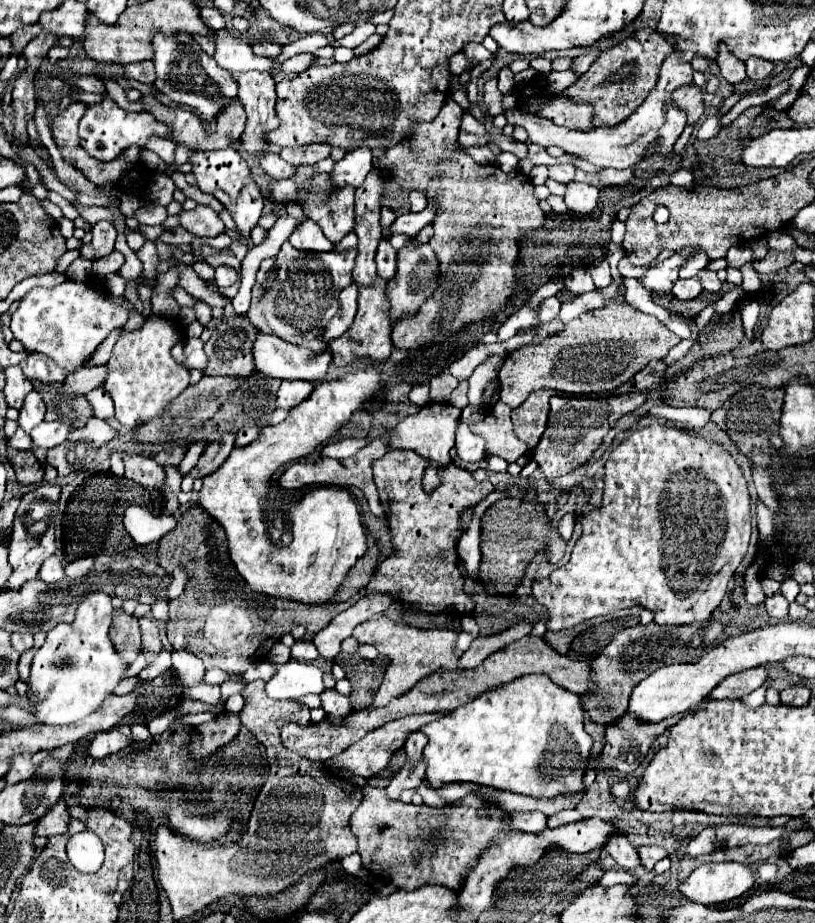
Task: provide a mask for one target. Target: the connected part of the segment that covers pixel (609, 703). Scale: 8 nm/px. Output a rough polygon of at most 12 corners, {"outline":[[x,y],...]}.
{"outline":[[723,621],[617,631],[593,661],[585,713],[627,713],[655,669],[699,659]]}

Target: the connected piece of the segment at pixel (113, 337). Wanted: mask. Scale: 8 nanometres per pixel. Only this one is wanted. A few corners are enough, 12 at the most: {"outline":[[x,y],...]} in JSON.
{"outline":[[120,329],[112,331],[98,346],[86,366],[106,364]]}

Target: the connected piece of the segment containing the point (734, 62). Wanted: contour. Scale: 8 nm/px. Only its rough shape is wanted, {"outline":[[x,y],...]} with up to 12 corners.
{"outline":[[719,47],[717,65],[731,85],[747,79],[745,65]]}

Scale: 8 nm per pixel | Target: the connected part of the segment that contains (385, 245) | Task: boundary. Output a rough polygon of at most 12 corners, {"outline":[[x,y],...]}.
{"outline":[[389,241],[377,249],[377,273],[391,281],[397,273],[397,251]]}

